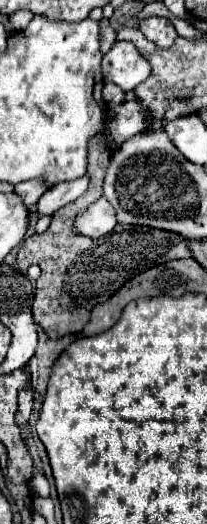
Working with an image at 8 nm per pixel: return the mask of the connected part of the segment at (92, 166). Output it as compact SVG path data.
M103 137L91 143L89 169L87 169L87 173L91 175L91 187L79 199L67 203L65 207L55 212L51 225L47 227L45 233L27 237L17 255L17 263L41 265L41 277L37 279L37 289L35 289L33 321L39 327L43 327L49 339L61 339L63 335L79 333L87 325L93 305L107 301L125 281L139 275L141 271L171 259L191 257L187 239L175 235L173 231L119 225L115 227L115 239L105 237L97 241L87 239L75 231L75 219L79 211L83 211L103 195L103 175L107 171L109 155L111 155L109 145Z

